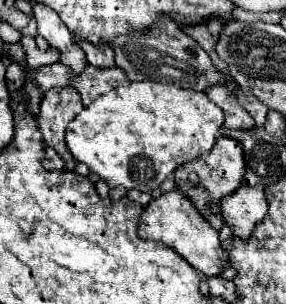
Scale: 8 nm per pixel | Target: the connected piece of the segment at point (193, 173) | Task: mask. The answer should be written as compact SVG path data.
M220 136L214 144L214 148L206 154L206 156L200 156L198 160L192 160L190 164L182 164L182 168L178 168L174 172L176 176L176 184L178 184L178 190L182 194L186 194L192 204L196 206L196 210L200 212L200 216L216 230L222 228L224 220L222 220L222 214L220 214L220 198L228 196L230 192L234 192L240 184L242 184L242 178L244 178L244 156L242 156L242 146L238 144L238 140L232 140L232 138L224 138Z

